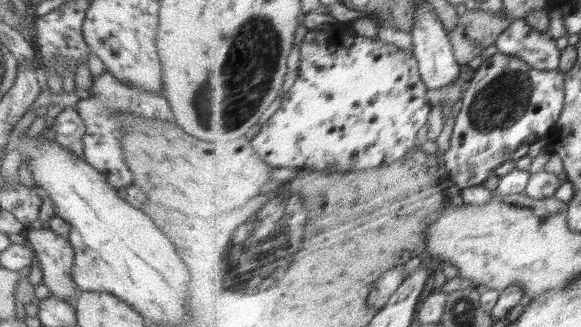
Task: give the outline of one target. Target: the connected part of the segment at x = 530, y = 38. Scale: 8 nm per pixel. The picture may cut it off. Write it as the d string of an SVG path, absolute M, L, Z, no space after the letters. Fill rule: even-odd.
M518 19L498 38L500 52L524 58L530 65L541 70L560 67L562 51L546 31L536 31L527 20Z

